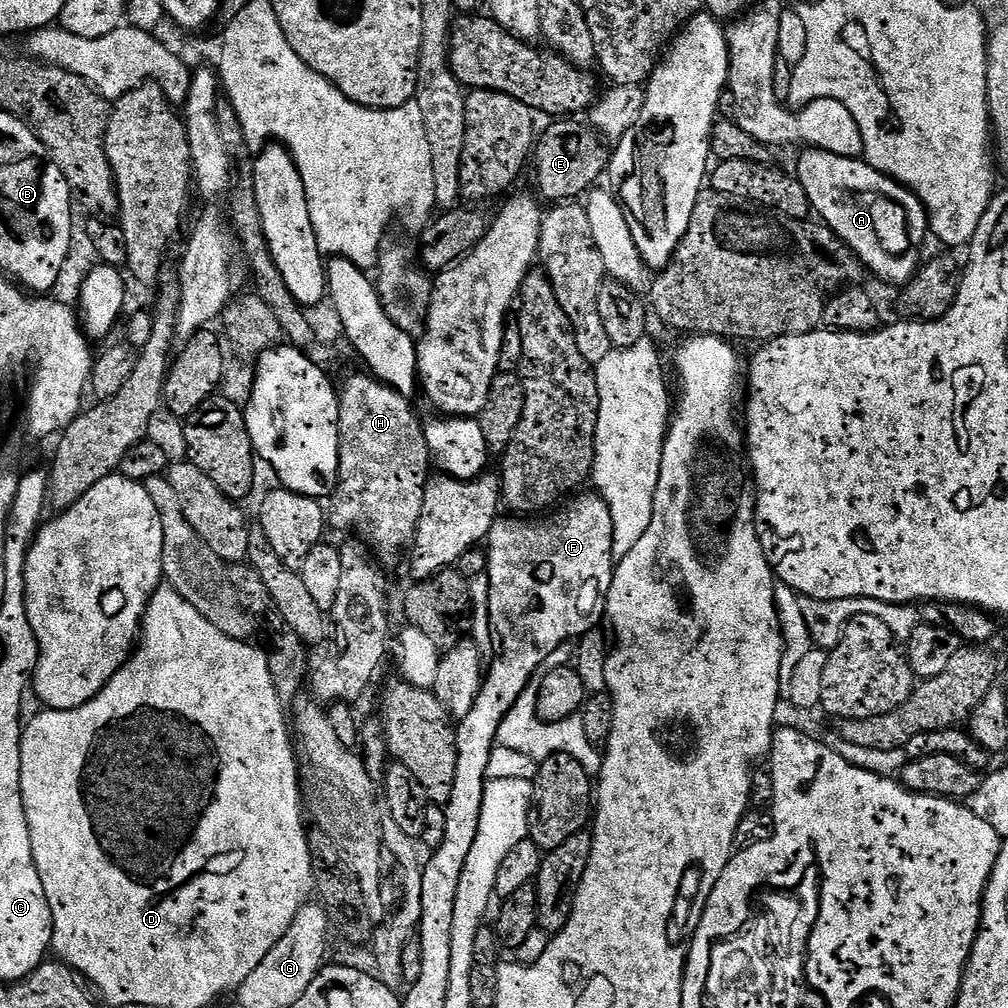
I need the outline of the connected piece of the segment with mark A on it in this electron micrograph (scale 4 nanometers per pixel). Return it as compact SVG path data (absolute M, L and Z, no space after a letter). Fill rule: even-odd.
M805 147L796 164L794 175L800 181L802 190L806 190L811 211L816 212L819 219L832 231L850 250L860 259L869 273L873 272L880 280L888 284L903 286L916 274L917 268L921 267L922 255L920 247L924 239L929 239L930 229L928 226L928 212L924 209L924 203L904 187L897 180L891 180L886 174L874 170L868 161L855 156L839 156L830 154L821 148Z

